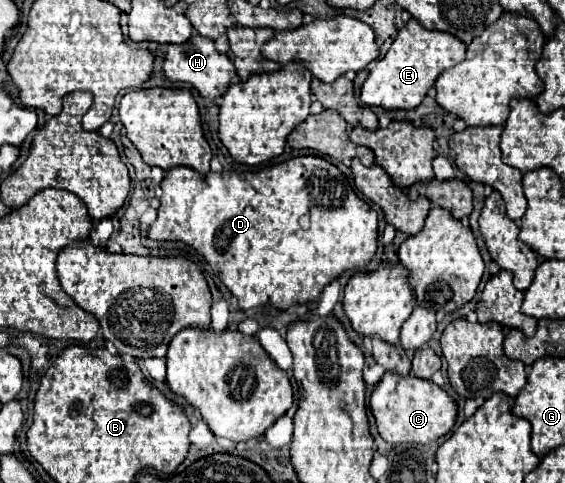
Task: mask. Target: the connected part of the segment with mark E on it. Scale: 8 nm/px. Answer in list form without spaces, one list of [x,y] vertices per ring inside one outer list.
[[[409,19],[397,33],[387,55],[375,63],[361,87],[363,105],[379,105],[385,109],[413,109],[421,103],[437,75],[465,57],[465,43],[445,31],[425,29],[417,19]]]

